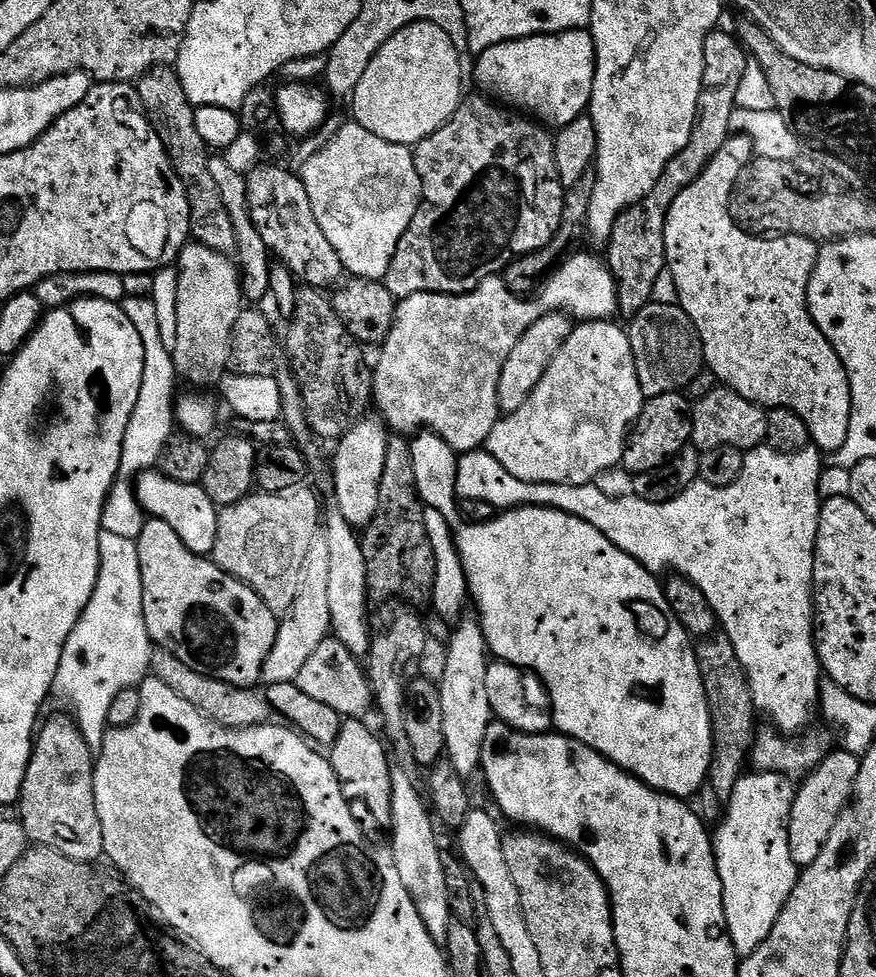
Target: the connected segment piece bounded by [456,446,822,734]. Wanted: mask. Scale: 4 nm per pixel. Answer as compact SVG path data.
M767 446L751 449L744 457L742 474L738 482L734 482L725 488L715 488L703 482L691 484L680 496L675 496L672 500L666 500L662 504L651 504L645 500L639 500L636 496L625 494L615 500L612 496L607 496L602 489L596 488L595 483L591 484L535 484L534 482L522 482L522 478L514 478L498 458L494 458L486 450L477 450L475 452L465 452L456 462L456 495L461 501L477 500L480 504L489 504L492 510L507 510L510 508L553 508L562 510L562 514L570 514L574 518L582 518L582 522L590 522L618 550L630 554L647 572L661 574L660 572L672 572L677 577L694 582L702 594L706 594L706 602L714 610L719 627L723 635L728 637L729 642L734 646L738 662L742 662L744 673L748 675L748 685L750 694L754 698L754 706L757 713L769 716L771 727L777 732L785 734L800 734L805 731L804 727L815 717L820 703L820 681L822 679L822 669L820 667L820 656L816 652L816 634L814 631L814 593L812 590L812 579L814 578L814 558L816 557L816 539L818 538L818 522L820 521L820 506L822 497L818 490L818 478L822 471L821 453L815 447L809 446L798 454L782 454L778 450Z

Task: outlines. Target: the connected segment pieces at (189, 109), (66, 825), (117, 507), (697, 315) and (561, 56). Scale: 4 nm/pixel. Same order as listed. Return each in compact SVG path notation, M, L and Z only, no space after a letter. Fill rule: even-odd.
M175 67L152 68L145 76L140 77L135 89L142 98L144 113L148 115L152 129L158 134L178 178L188 191L191 239L215 252L235 253L234 225L225 203L222 202L221 191L210 174L210 149L206 142L202 142L202 134L198 134L198 125L194 122L196 108L190 98L186 98L186 90L182 90L182 82Z
M71 715L45 719L34 741L30 766L24 779L24 789L20 792L18 820L24 826L25 833L33 845L41 848L53 848L66 858L81 860L83 864L92 864L104 856L104 835L102 822L98 818L96 799L94 798L94 770L96 762L94 749L80 732L80 726Z
M125 295L122 307L126 318L134 322L134 330L138 330L138 338L142 338L144 369L142 390L138 390L138 406L134 406L130 426L126 430L122 462L118 466L116 481L108 492L108 501L102 514L102 529L118 534L119 537L137 540L144 529L146 513L144 507L140 505L140 499L136 497L136 481L140 479L142 473L153 471L159 465L160 456L174 435L174 429L177 427L178 377L172 350L169 341L158 326L158 309L154 307L151 296Z
M735 134L729 135L728 141L722 146L722 150L718 150L718 154L714 154L714 158L706 166L706 170L702 170L698 179L690 182L690 186L686 186L686 190L682 190L682 194L678 194L678 198L674 198L674 206L670 206L668 217L663 224L664 237L666 238L666 258L668 259L666 271L674 274L674 286L678 286L680 308L692 319L698 330L700 341L704 347L704 362L707 371L711 372L721 385L734 389L742 398L759 404L765 409L785 408L786 410L794 410L794 414L798 414L798 418L802 418L802 422L806 422L806 430L810 430L812 435L812 444L821 453L831 454L844 445L850 434L852 395L850 394L848 375L834 350L834 346L830 346L830 342L824 337L822 330L818 330L818 326L808 312L808 283L812 277L812 271L816 269L818 244L815 240L807 240L801 236L765 238L746 232L736 225L728 209L728 199L732 196L732 187L738 182L744 166L752 163L753 159L754 153L750 138Z
M577 30L575 32L554 32L546 36L527 36L524 40L503 40L498 46L490 46L490 50L479 53L476 60L476 84L485 97L507 106L520 114L527 114L535 118L541 125L552 130L565 128L570 122L574 122L579 116L585 115L589 111L592 103L592 87L594 86L594 74L596 73L596 43L592 40L591 31Z

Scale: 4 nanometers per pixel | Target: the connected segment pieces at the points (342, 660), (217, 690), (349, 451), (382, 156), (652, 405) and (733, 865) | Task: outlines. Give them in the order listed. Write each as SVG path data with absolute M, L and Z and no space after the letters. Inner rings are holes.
M329 638L310 654L306 666L302 666L302 674L298 674L295 684L310 698L317 702L330 706L342 718L350 720L364 720L374 712L374 693L372 690L372 681L368 677L365 665L342 642L335 638Z
M163 650L153 651L151 675L157 680L166 682L178 698L186 698L190 706L194 706L206 719L214 724L221 724L223 728L255 728L257 724L267 724L273 719L272 707L268 705L267 695L248 688L235 688L221 680L203 676L195 672L186 662L174 658L172 652Z
M364 420L354 425L336 448L336 457L332 460L332 482L336 486L334 502L346 522L350 522L350 526L357 530L367 528L368 523L378 514L389 439L390 432L378 421Z
M346 122L323 147L303 163L302 179L310 198L310 206L314 206L314 218L318 218L318 226L322 226L322 234L326 234L330 246L338 250L338 258L342 258L345 273L362 280L383 281L390 270L394 250L419 210L424 194L424 181L416 169L413 149L407 144L386 142L386 138L370 134L370 130L366 130L361 124Z
M683 391L647 397L640 417L629 431L628 443L624 445L622 468L632 476L641 476L650 470L658 470L667 460L689 447L692 444L693 407L693 401Z
M749 771L734 786L734 794L726 802L724 821L714 832L726 926L737 957L754 954L766 942L796 885L798 869L794 858L790 858L788 837L788 819L796 789L797 785L780 772Z

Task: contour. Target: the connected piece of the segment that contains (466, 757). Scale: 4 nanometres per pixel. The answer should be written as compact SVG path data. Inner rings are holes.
M469 618L455 625L446 649L448 657L444 660L444 673L438 679L448 747L446 758L460 776L470 778L475 772L477 775L481 771L488 728L494 723L490 697L486 694L486 670L490 663L490 653L484 631L475 619Z

